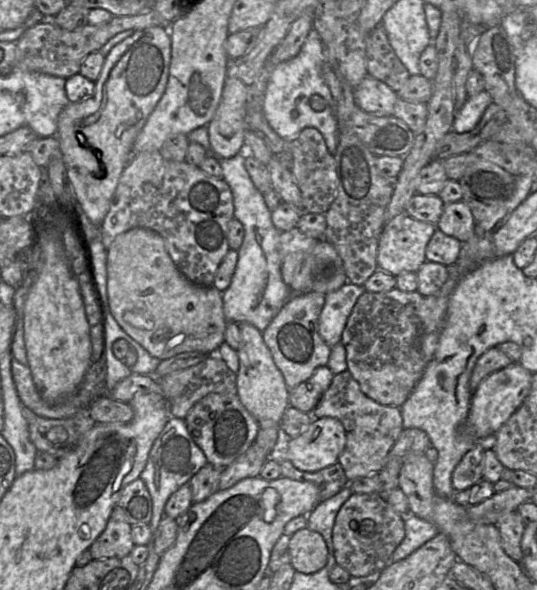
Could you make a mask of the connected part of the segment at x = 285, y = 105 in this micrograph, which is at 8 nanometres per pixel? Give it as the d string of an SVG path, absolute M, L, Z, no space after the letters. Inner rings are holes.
M312 28L300 52L290 60L272 68L264 95L263 113L271 128L287 140L295 139L304 128L318 129L329 152L333 154L338 142L337 102L323 78L325 63L327 54L323 43L318 32ZM314 94L319 94L327 101L322 111L316 111L310 105L310 97Z

